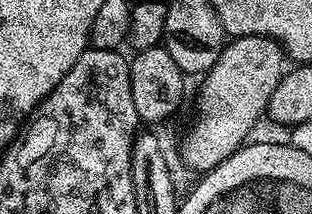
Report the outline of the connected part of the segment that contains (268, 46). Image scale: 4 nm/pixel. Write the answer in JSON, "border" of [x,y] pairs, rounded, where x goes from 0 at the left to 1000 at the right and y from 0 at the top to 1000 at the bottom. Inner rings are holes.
{"border":[[[769,164],[740,178],[715,220],[692,304],[657,336],[644,374],[647,430],[635,444],[635,575],[622,575],[596,612],[583,650],[583,762],[609,799],[657,808],[692,790],[744,715],[756,715],[804,645],[801,607],[827,575],[827,551],[853,537],[853,495],[885,435],[885,397],[897,397],[907,350],[923,327],[923,262],[904,206],[856,164]]]}

